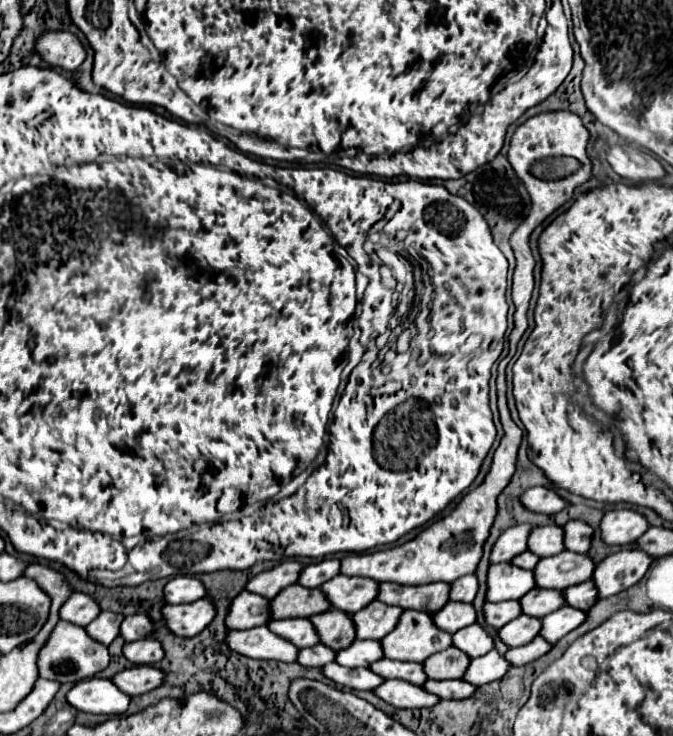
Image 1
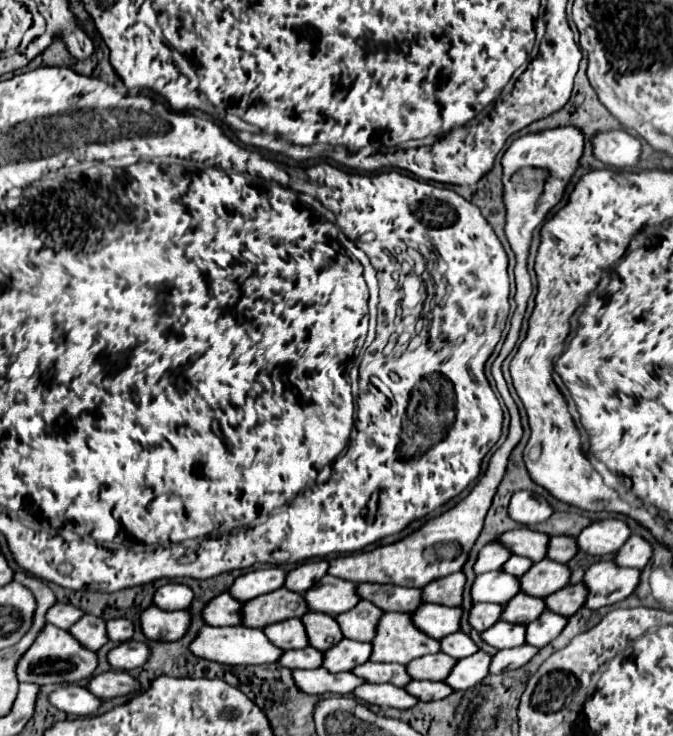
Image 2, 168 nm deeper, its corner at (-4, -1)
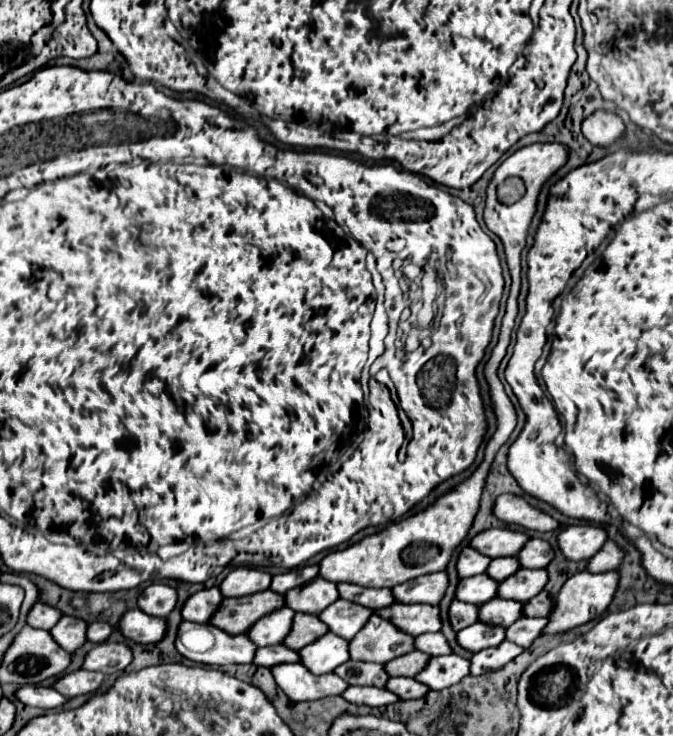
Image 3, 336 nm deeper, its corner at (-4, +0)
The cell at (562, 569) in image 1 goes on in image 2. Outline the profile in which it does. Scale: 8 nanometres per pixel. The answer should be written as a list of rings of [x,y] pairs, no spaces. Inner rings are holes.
[[[555,560],[535,562],[533,568],[519,578],[521,590],[531,596],[547,598],[549,594],[561,590],[571,580],[571,570],[567,564],[559,564]]]

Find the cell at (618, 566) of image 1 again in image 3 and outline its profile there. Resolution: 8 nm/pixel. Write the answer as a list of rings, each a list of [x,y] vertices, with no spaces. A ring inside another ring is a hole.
[[[581,571],[573,577],[569,577],[553,601],[553,611],[547,617],[549,623],[547,623],[547,629],[543,629],[543,635],[557,635],[563,631],[571,631],[571,629],[591,621],[593,617],[599,617],[611,603],[617,583],[619,583],[619,575],[615,571],[607,571],[607,573]]]

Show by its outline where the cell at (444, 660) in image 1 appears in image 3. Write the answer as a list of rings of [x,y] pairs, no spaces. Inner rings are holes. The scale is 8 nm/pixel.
[[[411,651],[391,663],[385,663],[383,667],[387,667],[387,673],[391,677],[415,677],[427,665],[427,659],[429,659],[429,655],[425,655],[421,651]]]

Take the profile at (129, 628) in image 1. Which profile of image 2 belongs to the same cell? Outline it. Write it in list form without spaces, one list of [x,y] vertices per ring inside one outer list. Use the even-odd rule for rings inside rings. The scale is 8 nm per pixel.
[[[115,618],[115,620],[109,620],[109,622],[107,622],[109,640],[113,640],[113,642],[117,642],[117,644],[131,640],[133,632],[135,632],[135,626],[133,626],[133,622],[127,620],[127,618]]]

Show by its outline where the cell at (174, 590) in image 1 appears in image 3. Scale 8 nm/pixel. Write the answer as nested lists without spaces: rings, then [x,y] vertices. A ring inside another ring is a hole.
[[[153,583],[139,595],[137,607],[151,617],[167,617],[177,603],[177,591],[169,585]]]

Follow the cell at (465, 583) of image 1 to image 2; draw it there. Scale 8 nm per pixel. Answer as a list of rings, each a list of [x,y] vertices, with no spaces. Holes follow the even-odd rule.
[[[455,572],[453,576],[445,576],[427,584],[423,588],[423,600],[443,606],[461,606],[463,590],[465,590],[465,574]]]

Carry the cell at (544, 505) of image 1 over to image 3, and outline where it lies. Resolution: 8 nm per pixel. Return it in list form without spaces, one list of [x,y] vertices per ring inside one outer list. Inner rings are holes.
[[[507,493],[495,499],[493,515],[505,523],[515,523],[533,531],[555,531],[559,527],[559,523],[553,517],[533,509],[523,497],[515,497]]]

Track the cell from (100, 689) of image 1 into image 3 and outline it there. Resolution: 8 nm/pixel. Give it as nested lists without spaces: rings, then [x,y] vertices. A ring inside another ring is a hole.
[[[41,685],[19,687],[15,691],[15,697],[23,705],[31,705],[31,707],[39,707],[39,709],[55,709],[55,707],[61,707],[67,701],[67,697],[59,695],[55,689],[41,687]]]

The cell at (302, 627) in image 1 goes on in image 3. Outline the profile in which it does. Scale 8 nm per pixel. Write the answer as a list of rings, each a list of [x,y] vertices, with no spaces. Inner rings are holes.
[[[281,607],[279,611],[273,611],[271,615],[265,615],[247,631],[251,635],[251,641],[257,647],[267,647],[267,645],[279,645],[291,631],[291,621],[293,621],[295,611],[289,607]]]

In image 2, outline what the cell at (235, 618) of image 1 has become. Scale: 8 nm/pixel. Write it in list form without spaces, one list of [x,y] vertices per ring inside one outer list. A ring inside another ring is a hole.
[[[223,592],[205,606],[203,618],[209,626],[241,626],[241,610],[243,602],[235,600],[229,592]]]

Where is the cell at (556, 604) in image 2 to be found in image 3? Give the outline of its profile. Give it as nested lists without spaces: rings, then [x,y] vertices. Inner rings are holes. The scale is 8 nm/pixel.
[[[545,591],[535,595],[535,599],[529,599],[527,603],[523,603],[525,617],[547,617],[551,613],[551,609],[553,609],[553,601]]]

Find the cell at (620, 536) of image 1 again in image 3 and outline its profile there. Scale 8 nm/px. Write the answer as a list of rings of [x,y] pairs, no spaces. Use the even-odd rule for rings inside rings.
[[[571,525],[557,533],[559,551],[569,561],[587,561],[603,547],[607,541],[607,533],[601,527],[593,525]]]

